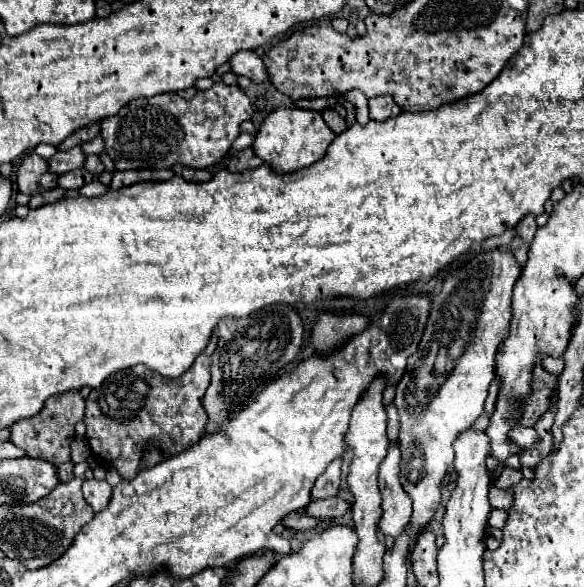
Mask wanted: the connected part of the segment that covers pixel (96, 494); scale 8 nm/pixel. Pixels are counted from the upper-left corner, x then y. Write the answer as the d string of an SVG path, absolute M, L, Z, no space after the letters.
M96 478L84 480L82 482L82 494L84 494L84 500L92 506L92 510L94 512L100 512L110 502L112 486L106 480L96 480Z

